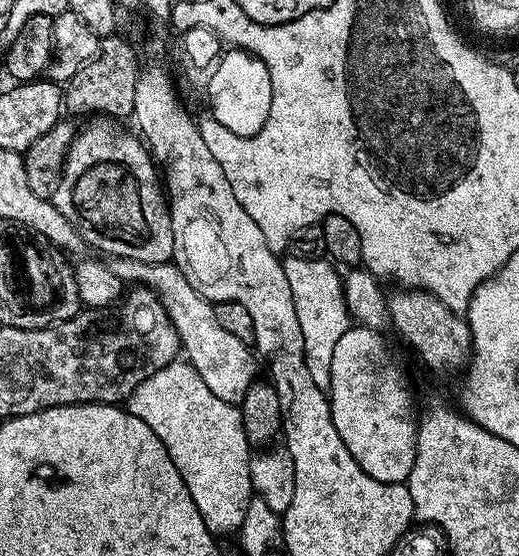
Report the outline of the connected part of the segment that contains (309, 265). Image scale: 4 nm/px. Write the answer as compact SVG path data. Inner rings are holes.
M285 255L282 263L286 282L290 282L294 310L298 310L298 326L302 326L306 366L310 366L310 375L314 382L326 386L330 382L330 362L334 362L334 346L338 346L338 338L342 338L342 334L346 334L350 327L344 281L341 273L336 273L337 265L327 258L311 260Z

